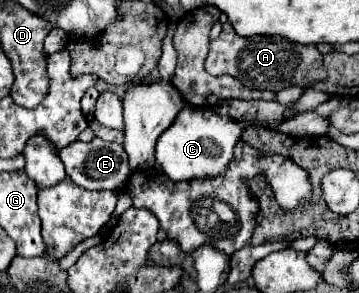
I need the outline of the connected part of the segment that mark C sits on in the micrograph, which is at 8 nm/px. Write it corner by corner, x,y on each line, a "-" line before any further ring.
185,106
171,128
163,132
157,140
155,148
155,162
157,168
163,170
171,180
193,180
203,176
217,176
223,172
227,162
233,156
233,146
241,138
241,132
249,124
235,122
231,118
219,116
213,108
199,108
199,106

